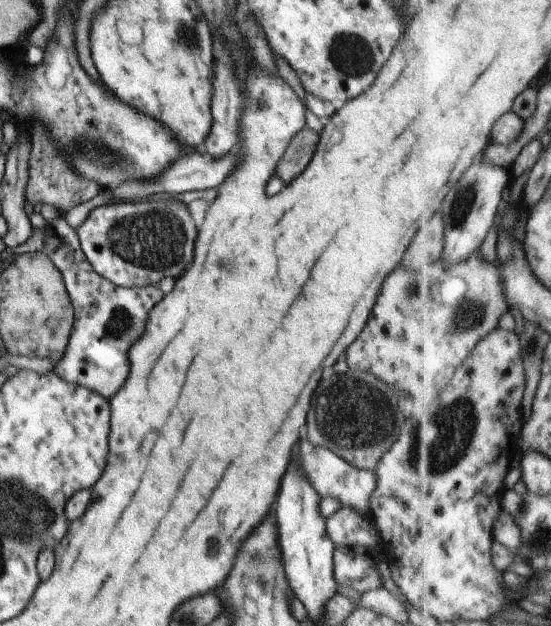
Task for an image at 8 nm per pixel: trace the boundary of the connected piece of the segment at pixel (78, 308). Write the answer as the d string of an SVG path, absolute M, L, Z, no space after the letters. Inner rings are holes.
M62 214L46 222L44 227L49 232L44 249L52 264L60 271L66 295L72 305L72 328L62 358L54 365L54 374L109 400L117 387L121 387L129 371L128 349L142 335L146 317L161 299L161 291L152 285L132 288L118 286L95 273L79 253L74 229L69 227Z

